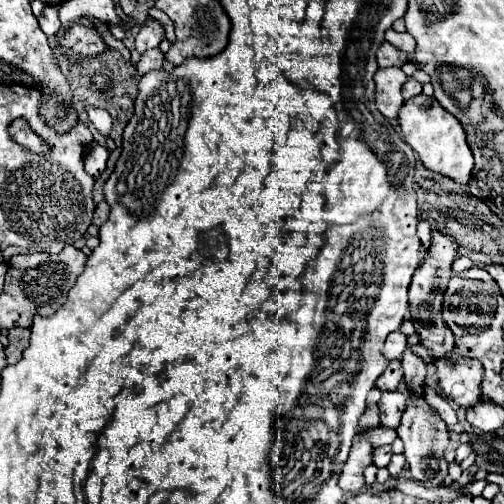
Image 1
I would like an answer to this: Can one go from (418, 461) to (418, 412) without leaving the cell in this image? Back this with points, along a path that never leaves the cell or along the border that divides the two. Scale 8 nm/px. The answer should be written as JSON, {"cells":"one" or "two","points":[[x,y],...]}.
{"cells":"one","points":[[416,459]]}

